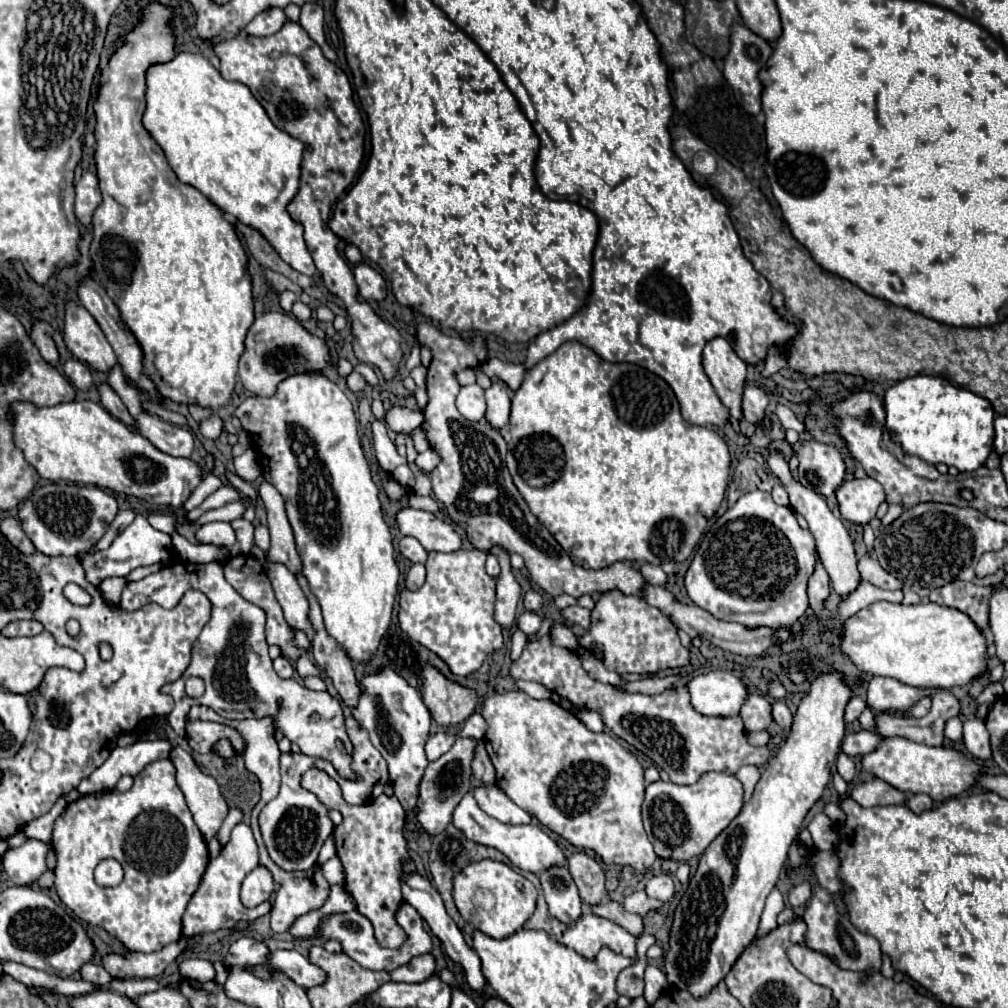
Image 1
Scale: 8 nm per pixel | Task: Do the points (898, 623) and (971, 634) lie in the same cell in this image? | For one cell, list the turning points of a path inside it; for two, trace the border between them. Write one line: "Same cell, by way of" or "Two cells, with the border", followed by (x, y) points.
Same cell, by way of (930, 635)

